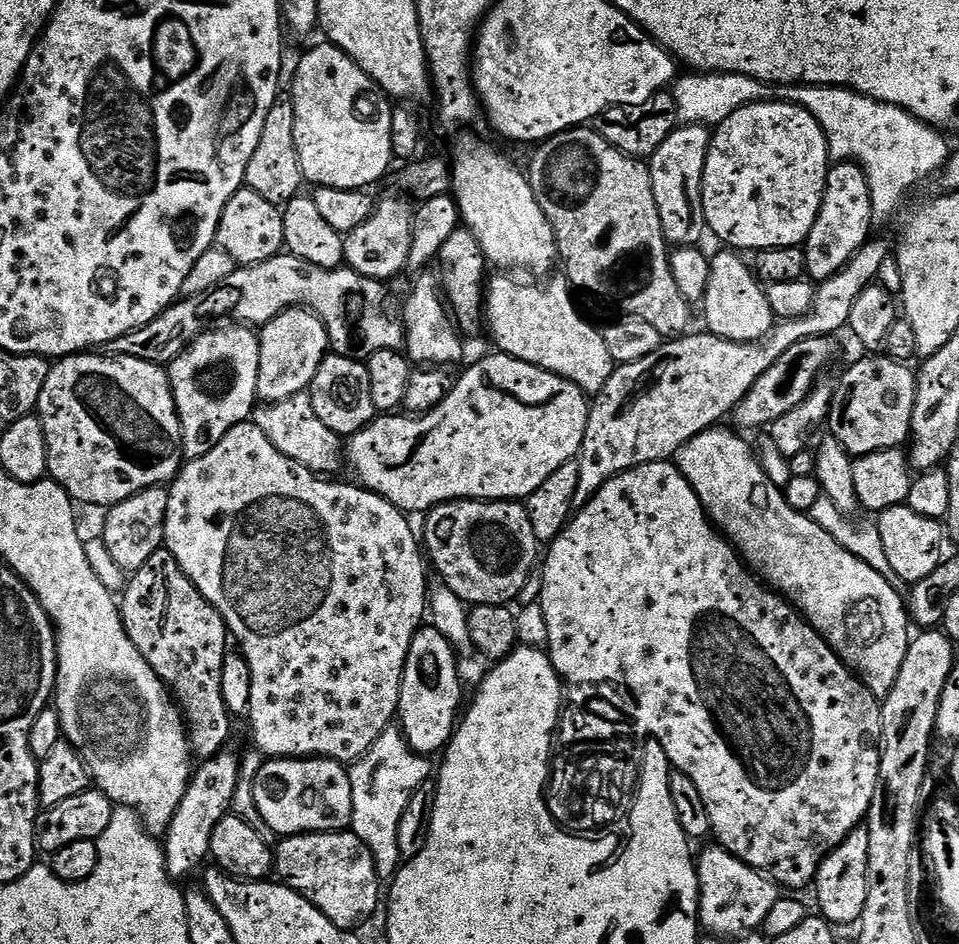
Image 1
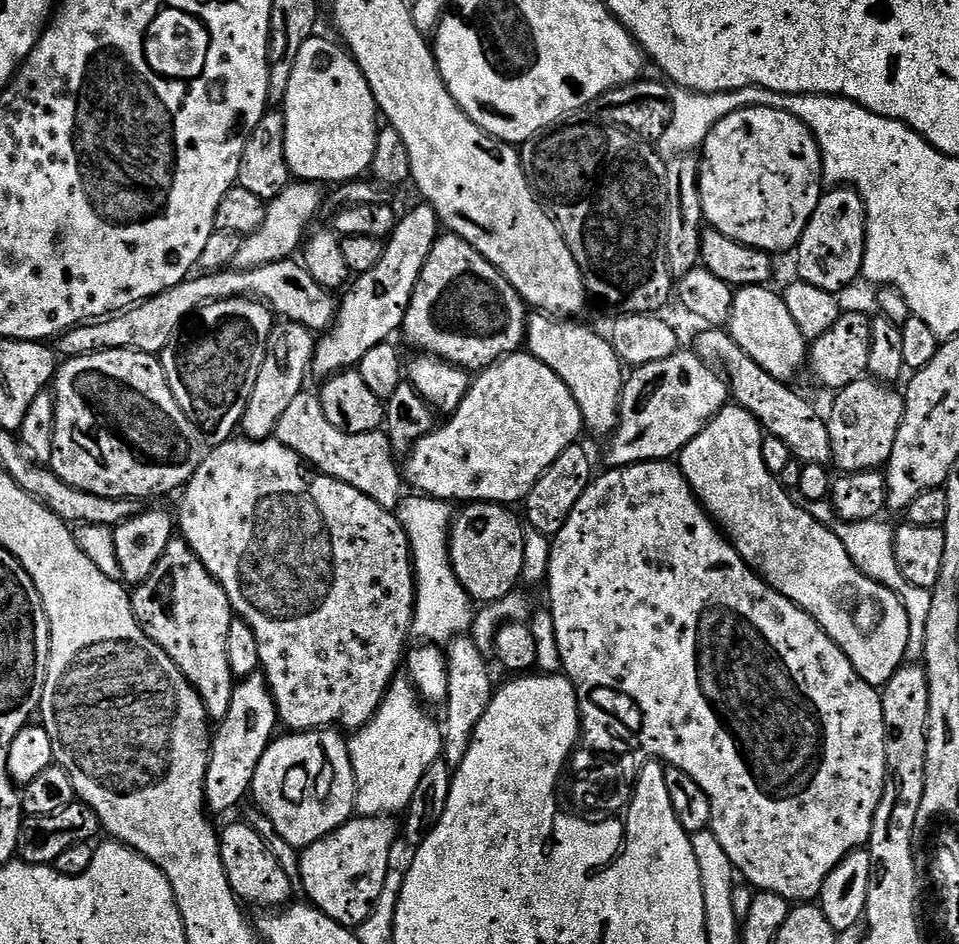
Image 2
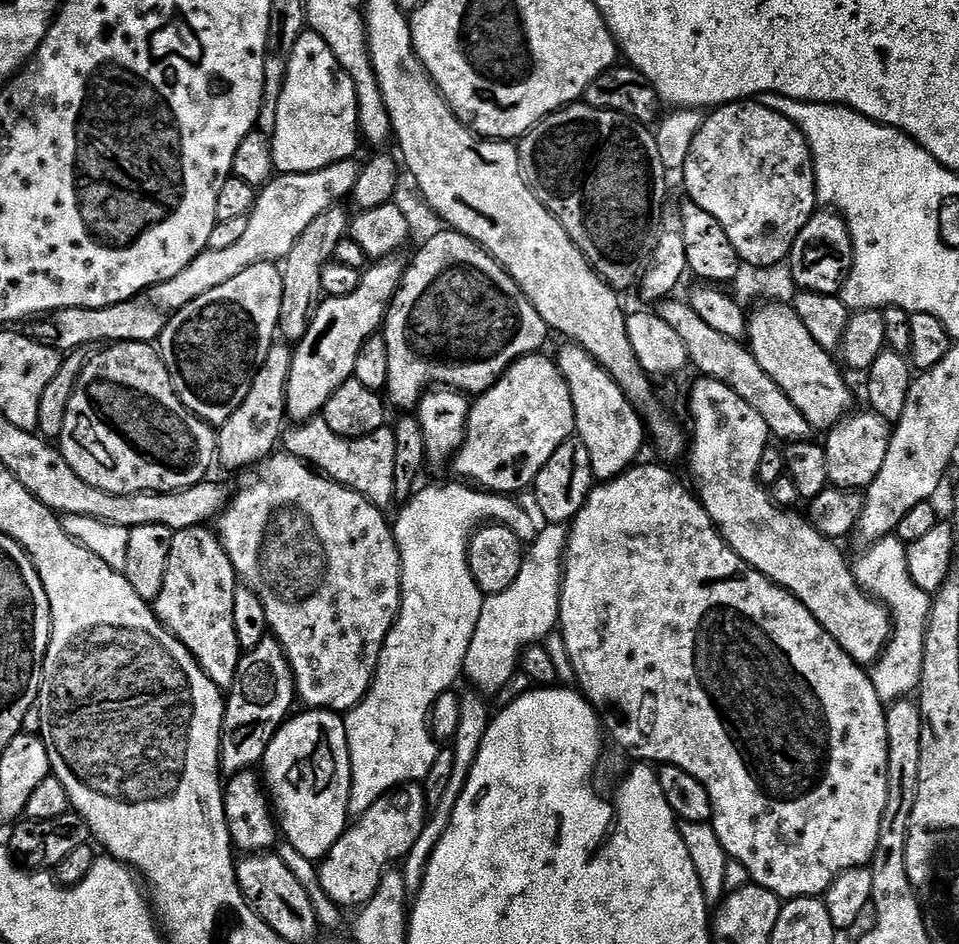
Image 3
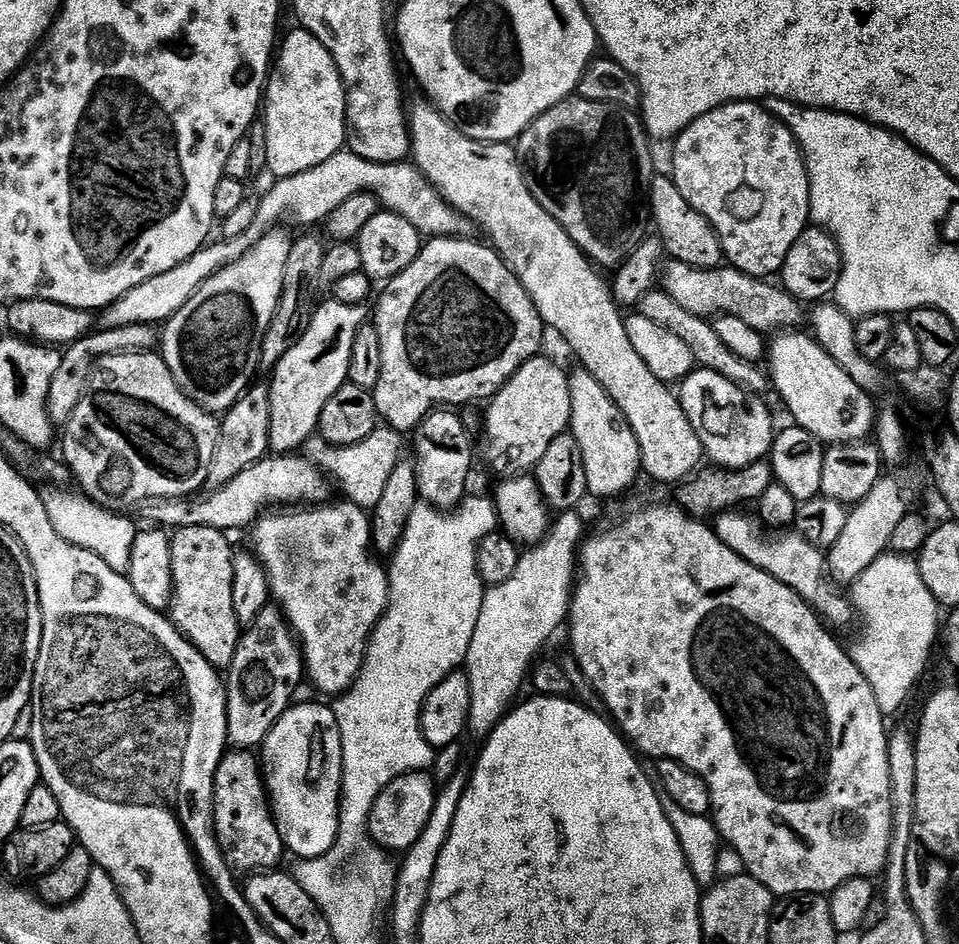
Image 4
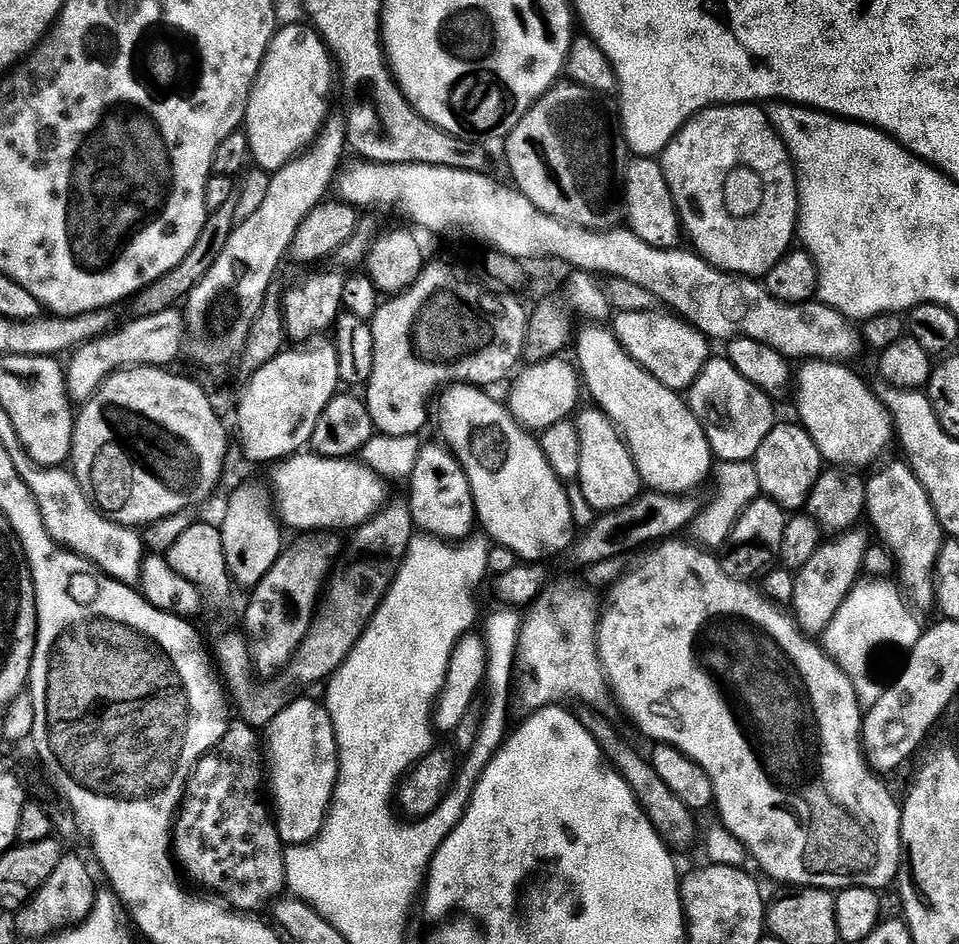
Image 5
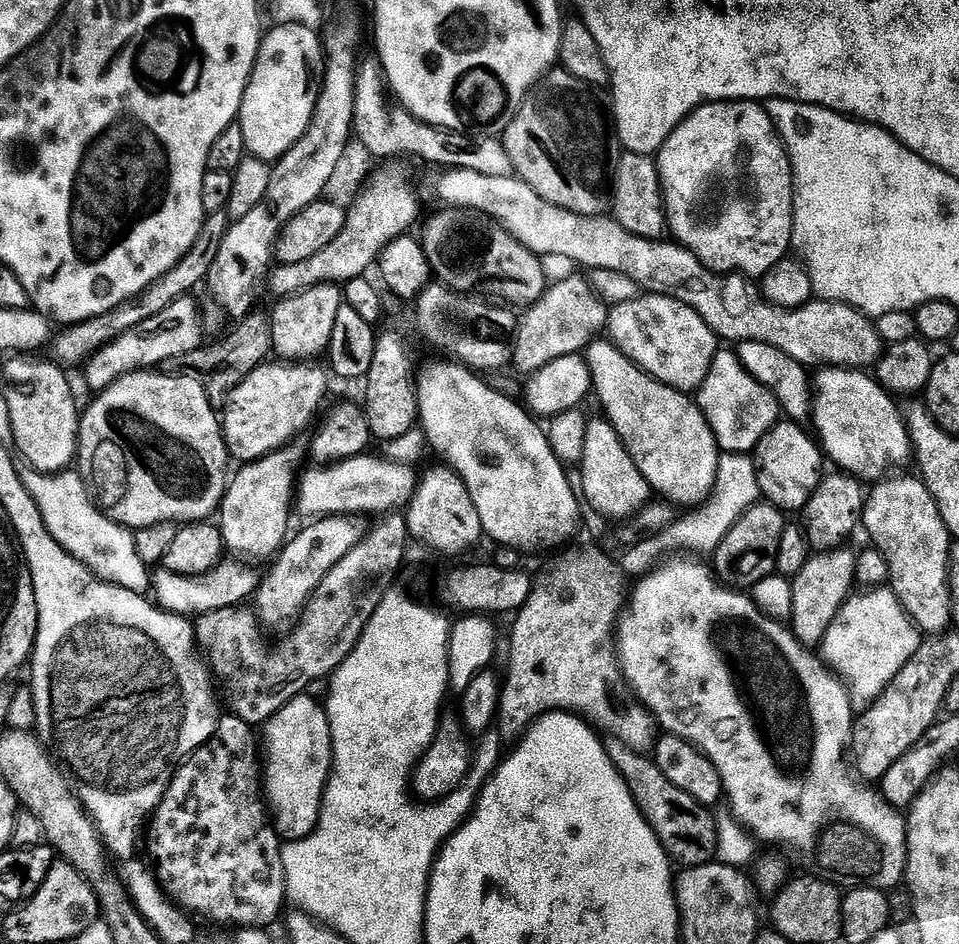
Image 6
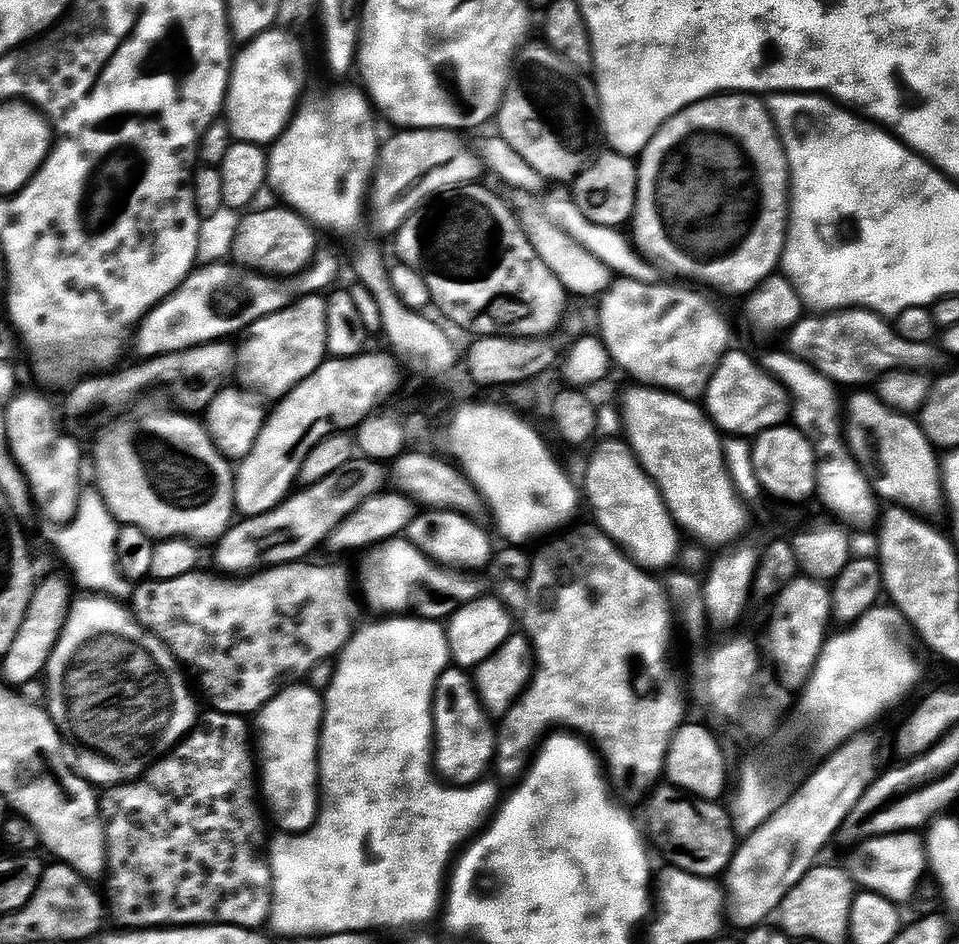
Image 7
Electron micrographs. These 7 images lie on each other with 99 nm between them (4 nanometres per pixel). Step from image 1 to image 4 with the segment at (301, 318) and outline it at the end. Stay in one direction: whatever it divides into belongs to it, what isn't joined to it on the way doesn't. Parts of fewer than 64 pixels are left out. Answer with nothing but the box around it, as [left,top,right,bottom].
[203,387,270,494]

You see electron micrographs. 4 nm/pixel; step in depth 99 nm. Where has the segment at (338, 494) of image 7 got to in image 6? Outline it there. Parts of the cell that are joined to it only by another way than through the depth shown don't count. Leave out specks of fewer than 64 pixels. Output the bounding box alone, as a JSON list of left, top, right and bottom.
[152,558,262,616]

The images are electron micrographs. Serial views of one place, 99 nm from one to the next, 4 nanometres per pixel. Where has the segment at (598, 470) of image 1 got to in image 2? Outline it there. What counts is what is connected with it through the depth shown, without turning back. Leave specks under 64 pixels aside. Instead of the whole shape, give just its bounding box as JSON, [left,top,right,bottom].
[604,350,730,469]

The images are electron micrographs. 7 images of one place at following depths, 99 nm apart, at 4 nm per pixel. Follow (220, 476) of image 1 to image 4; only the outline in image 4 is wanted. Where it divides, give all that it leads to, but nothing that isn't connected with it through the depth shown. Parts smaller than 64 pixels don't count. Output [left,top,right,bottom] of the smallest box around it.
[258,502,388,698]

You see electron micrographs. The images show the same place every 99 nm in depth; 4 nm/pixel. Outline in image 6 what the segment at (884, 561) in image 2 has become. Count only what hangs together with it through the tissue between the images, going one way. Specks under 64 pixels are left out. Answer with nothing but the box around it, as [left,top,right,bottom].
[822,586,922,710]

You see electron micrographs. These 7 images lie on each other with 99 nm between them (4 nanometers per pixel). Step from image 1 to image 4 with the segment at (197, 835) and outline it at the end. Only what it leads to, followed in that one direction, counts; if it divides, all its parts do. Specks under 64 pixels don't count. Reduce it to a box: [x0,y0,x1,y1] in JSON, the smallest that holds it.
[226,607,306,750]

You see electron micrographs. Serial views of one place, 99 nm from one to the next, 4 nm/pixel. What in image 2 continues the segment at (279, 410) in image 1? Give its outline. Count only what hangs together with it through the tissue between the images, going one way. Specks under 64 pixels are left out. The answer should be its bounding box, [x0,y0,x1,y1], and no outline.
[274,391,402,511]

